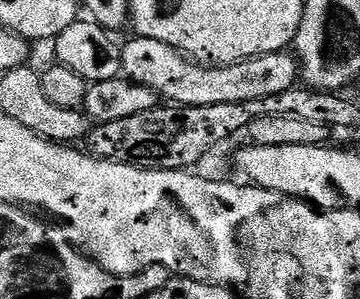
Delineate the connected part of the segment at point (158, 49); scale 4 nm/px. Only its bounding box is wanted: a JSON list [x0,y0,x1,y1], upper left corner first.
[121,36,301,106]

